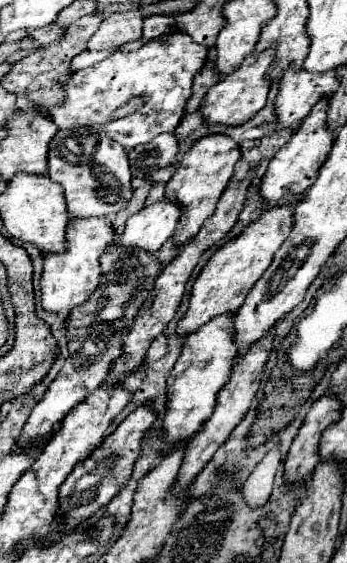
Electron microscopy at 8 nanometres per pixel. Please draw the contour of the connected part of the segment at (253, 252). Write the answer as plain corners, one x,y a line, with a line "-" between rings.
298,196
296,202
270,208
258,220
250,222
238,236
230,238
224,246
220,246
216,250
216,254
208,260
208,264
202,268
198,280
194,282
188,312
184,314
184,318
178,324
178,330
176,330
180,336
188,336
188,334
196,332
202,324
212,320
214,316
226,314
226,312
236,312
242,306
250,286
254,286
254,282
264,274
264,270
270,266
276,250
286,240
286,234
290,234
292,224
294,224
292,214
300,200
302,200
302,196

